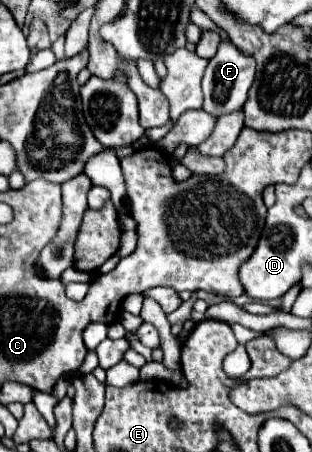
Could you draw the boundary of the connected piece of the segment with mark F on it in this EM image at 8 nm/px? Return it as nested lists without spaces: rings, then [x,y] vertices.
[[[220,41],[218,53],[208,61],[204,79],[202,79],[202,91],[204,91],[204,107],[208,113],[220,117],[228,111],[238,111],[244,107],[244,99],[248,97],[248,89],[254,81],[256,61],[252,55],[242,53],[232,41]]]

